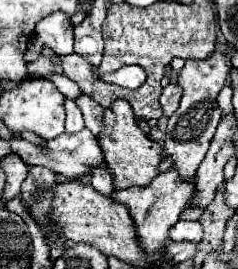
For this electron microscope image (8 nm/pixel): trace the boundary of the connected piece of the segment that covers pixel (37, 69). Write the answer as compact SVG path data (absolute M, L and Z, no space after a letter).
M41 55L36 61L27 63L27 71L32 78L42 78L54 72L54 65L50 57Z

